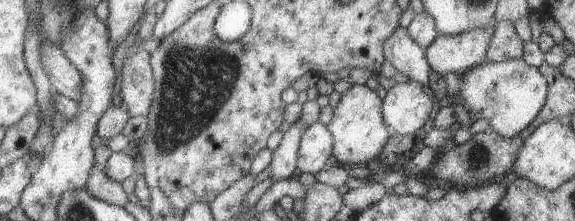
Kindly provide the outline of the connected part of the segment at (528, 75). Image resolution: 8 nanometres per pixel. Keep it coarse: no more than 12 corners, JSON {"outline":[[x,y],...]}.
{"outline":[[523,59],[466,70],[456,96],[507,138],[545,104],[546,78]]}

